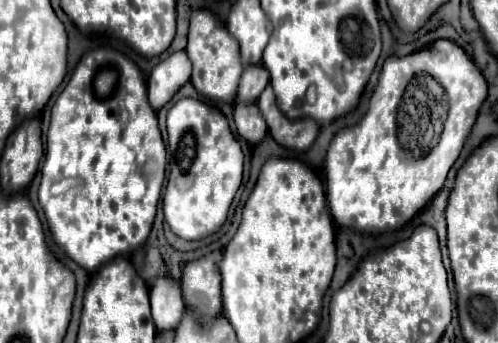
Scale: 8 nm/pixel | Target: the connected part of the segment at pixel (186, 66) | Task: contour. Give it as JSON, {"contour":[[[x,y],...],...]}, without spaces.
{"contour":[[[185,50],[173,52],[165,60],[161,60],[149,74],[147,90],[149,90],[149,102],[153,110],[159,110],[163,104],[167,104],[173,94],[189,80],[191,76],[191,62],[185,54]]]}

